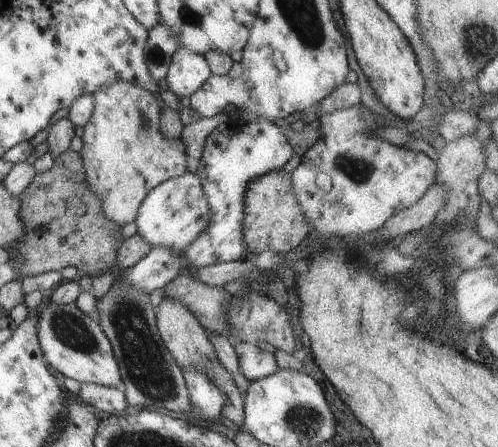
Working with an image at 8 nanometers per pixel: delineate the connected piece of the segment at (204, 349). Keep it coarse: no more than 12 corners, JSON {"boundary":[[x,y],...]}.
{"boundary":[[167,298],[156,326],[175,363],[198,368],[226,394],[220,420],[243,428],[244,399],[208,335]]}

